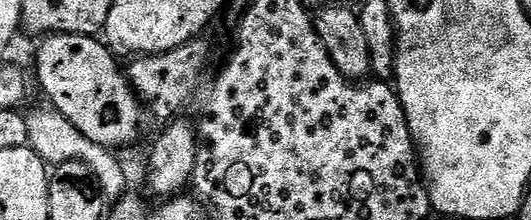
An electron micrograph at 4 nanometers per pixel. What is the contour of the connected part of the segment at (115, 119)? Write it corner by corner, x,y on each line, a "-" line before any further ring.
74,32
50,34
43,40
46,41
38,48
38,84
42,87
43,94
50,99
47,101
52,107
60,114
64,114
64,118
68,118
68,122
72,122
72,126
76,126
76,130
84,134
84,138
100,146
119,150
118,148
130,143
137,136
138,127
142,124
144,105
130,85
127,73
123,69
122,72
118,69
113,56
115,53
101,39
77,36

